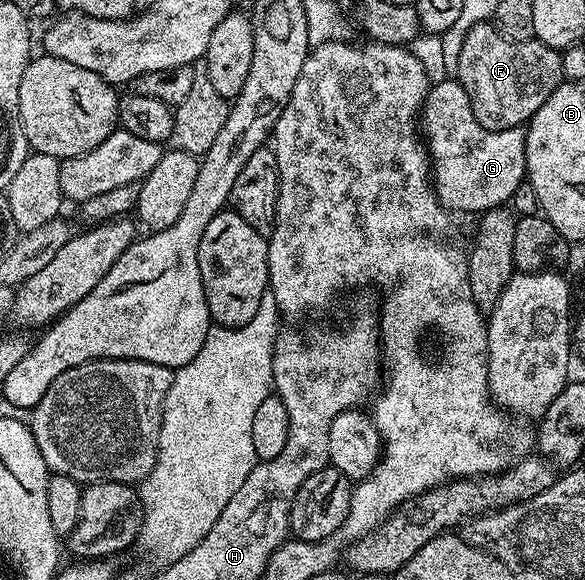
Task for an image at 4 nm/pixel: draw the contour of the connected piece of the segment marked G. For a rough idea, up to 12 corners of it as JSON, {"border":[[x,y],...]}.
{"border":[[459,79],[433,83],[422,140],[453,213],[507,205],[523,127],[482,127]]}

